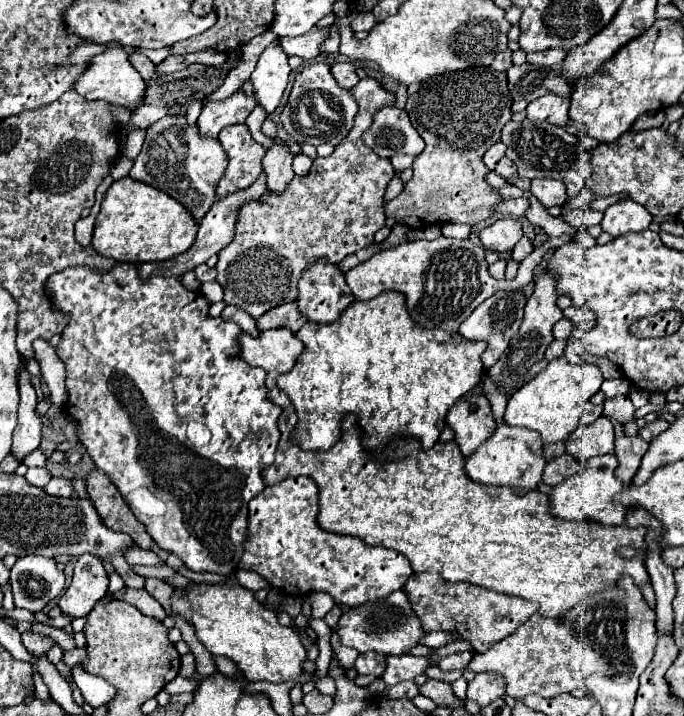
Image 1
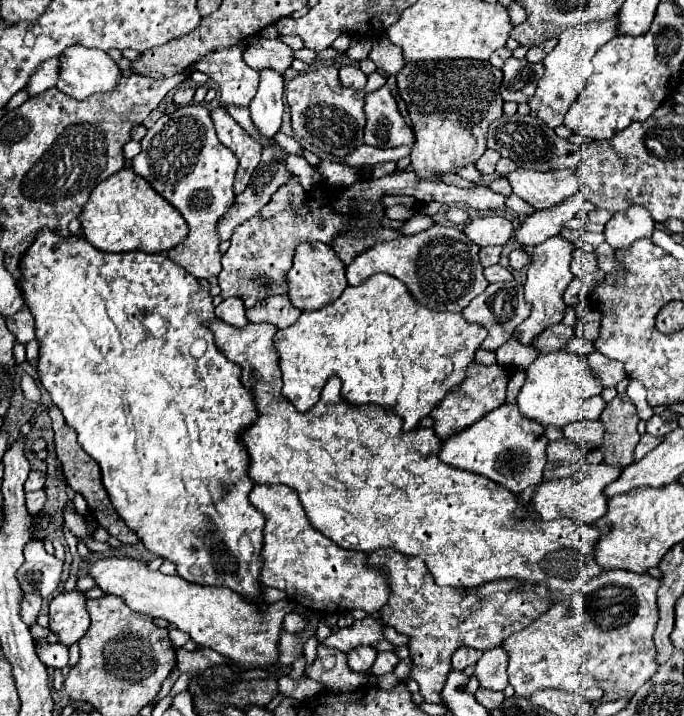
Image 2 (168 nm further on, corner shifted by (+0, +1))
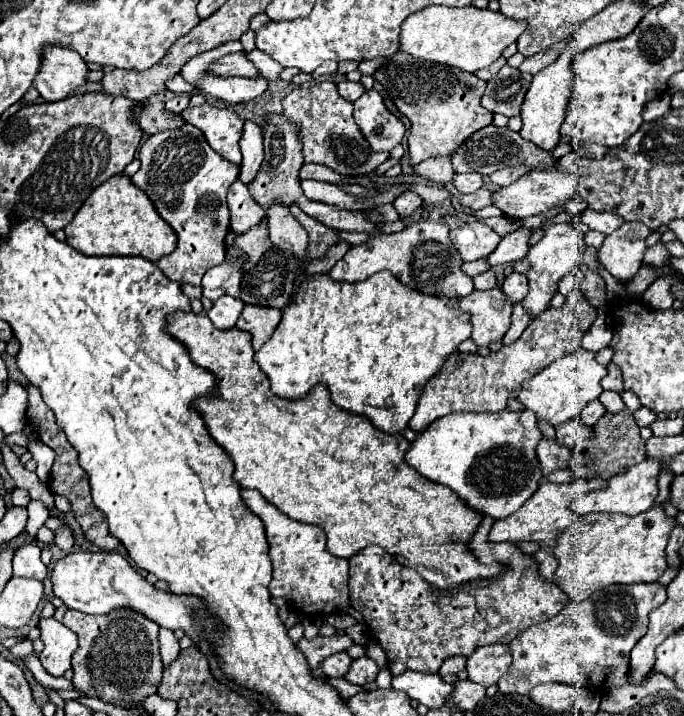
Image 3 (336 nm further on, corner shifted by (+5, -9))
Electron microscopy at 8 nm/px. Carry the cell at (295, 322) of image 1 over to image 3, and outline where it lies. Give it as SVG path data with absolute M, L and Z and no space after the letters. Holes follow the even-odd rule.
M246 306L236 322L236 328L246 330L252 334L252 346L258 350L276 330L278 322L282 318L282 312L276 308L264 308L264 306Z

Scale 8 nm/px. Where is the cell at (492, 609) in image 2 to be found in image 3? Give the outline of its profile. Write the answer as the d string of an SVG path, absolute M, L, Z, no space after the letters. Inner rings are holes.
M490 516L482 518L474 536L468 542L468 550L472 550L472 554L476 558L480 558L484 564L500 562L500 564L508 566L506 572L498 574L490 580L472 580L472 584L462 584L460 588L446 590L446 592L430 586L412 568L404 568L402 564L398 564L380 546L368 546L368 548L356 552L348 560L350 562L350 606L362 614L368 634L372 634L376 638L376 642L382 646L382 650L386 652L388 662L390 662L388 668L394 676L398 676L406 670L438 672L442 662L454 654L470 656L470 652L478 646L486 646L486 644L494 644L494 642L508 644L522 630L556 616L568 604L568 596L560 588L556 588L556 584L540 578L538 562L532 556L524 554L516 544L510 544L510 542L500 542L500 544L488 542L488 532L490 532L492 524L494 524L494 520Z

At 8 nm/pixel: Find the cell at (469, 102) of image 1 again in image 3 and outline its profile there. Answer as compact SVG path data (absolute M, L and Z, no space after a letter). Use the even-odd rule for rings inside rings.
M396 52L376 70L374 78L386 88L396 108L412 124L408 136L412 164L418 164L428 156L450 156L472 132L492 124L492 112L480 104L486 82L476 74L444 64L420 62L406 52Z

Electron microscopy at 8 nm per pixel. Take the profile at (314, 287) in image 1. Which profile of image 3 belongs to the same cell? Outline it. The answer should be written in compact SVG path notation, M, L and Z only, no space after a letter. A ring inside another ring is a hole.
M272 204L266 212L270 240L274 246L280 246L282 250L294 252L300 260L306 258L306 246L308 246L308 234L302 228L302 224L290 214L288 208L282 204Z

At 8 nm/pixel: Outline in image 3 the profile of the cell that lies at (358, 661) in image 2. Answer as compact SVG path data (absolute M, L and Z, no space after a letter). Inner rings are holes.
M338 652L338 654L328 656L328 660L322 660L320 670L324 670L324 676L328 678L342 678L348 672L350 662L352 658L346 652Z

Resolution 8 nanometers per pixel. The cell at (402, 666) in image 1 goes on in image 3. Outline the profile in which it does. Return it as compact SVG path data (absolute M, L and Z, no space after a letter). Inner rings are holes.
M362 656L362 658L356 658L352 660L350 664L350 670L346 672L346 680L352 682L352 684L366 684L366 682L372 682L376 680L376 674L378 674L378 664L374 660L370 660L368 656Z

